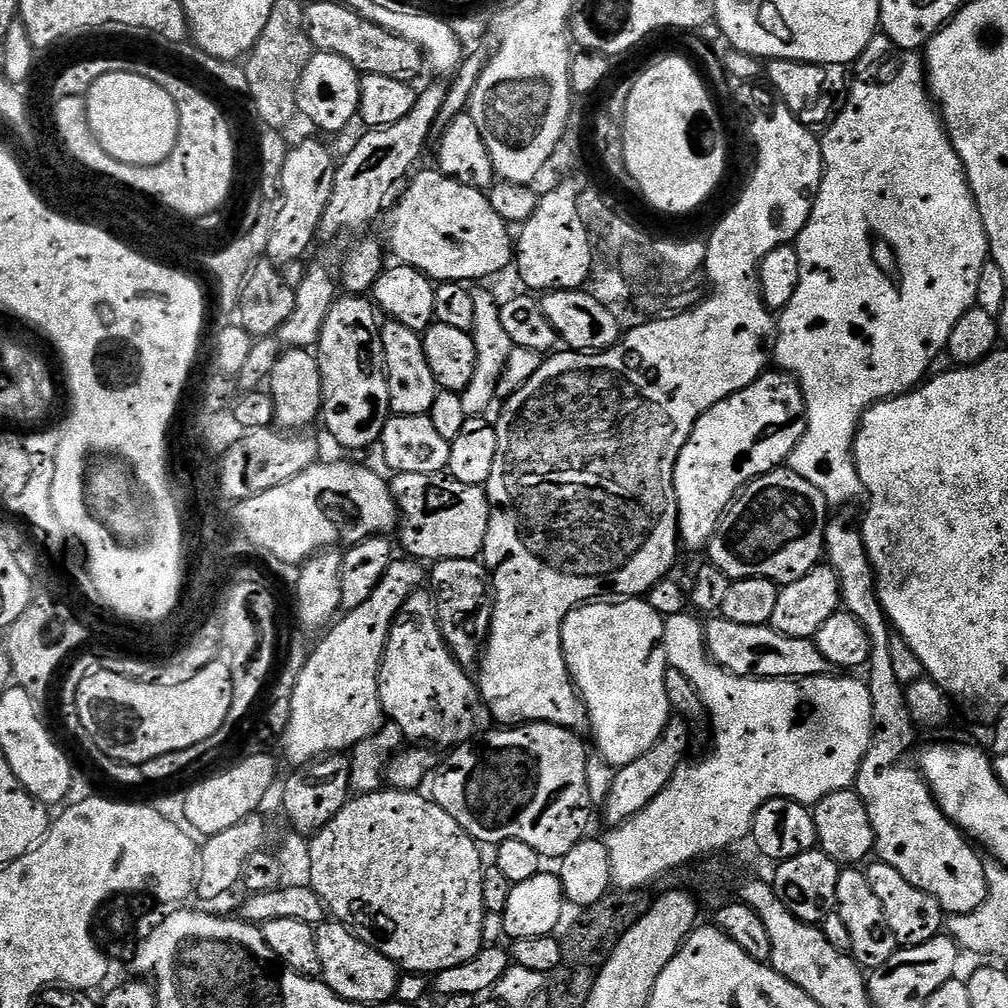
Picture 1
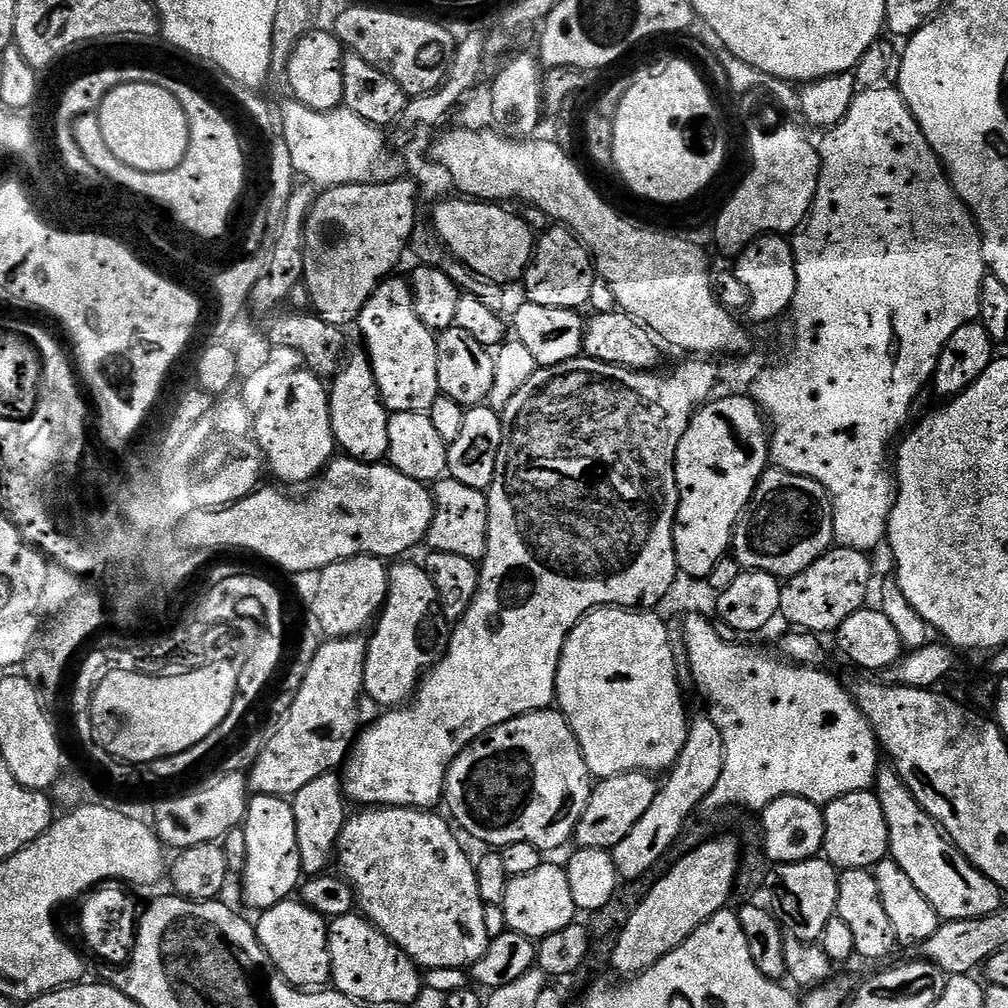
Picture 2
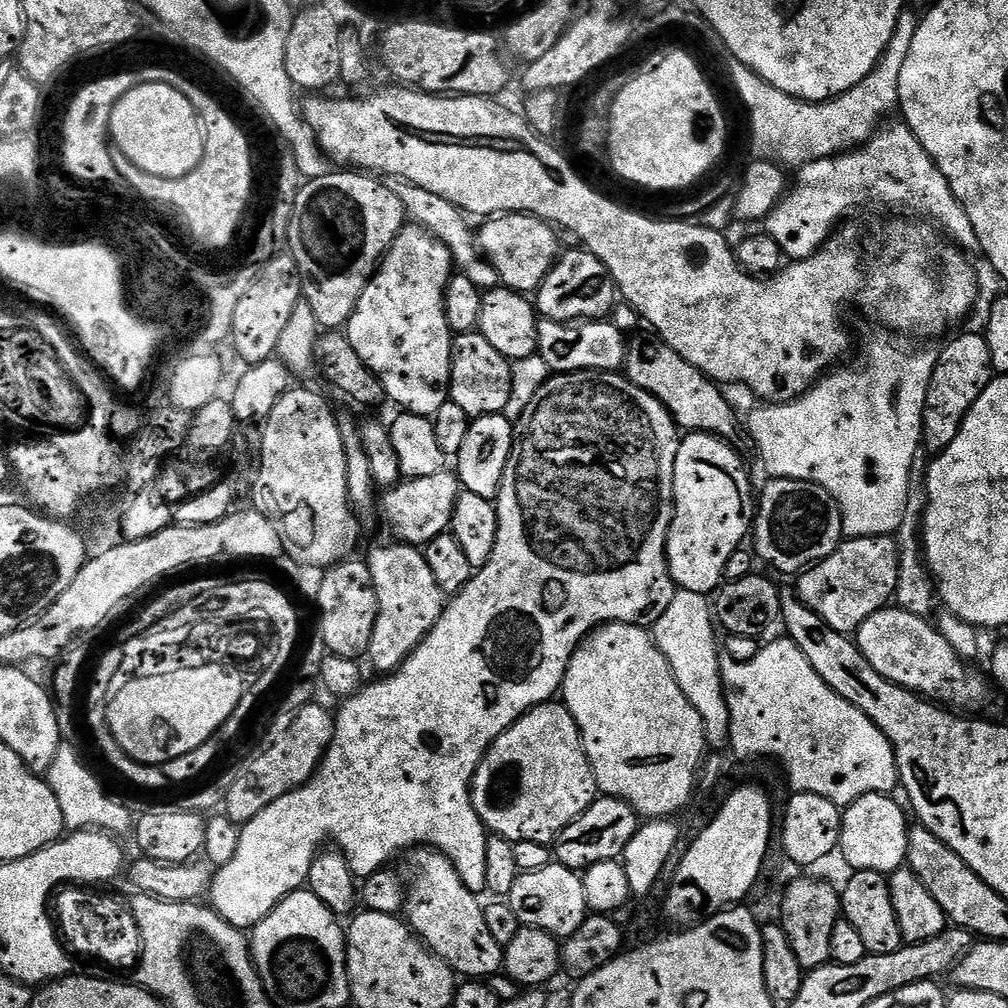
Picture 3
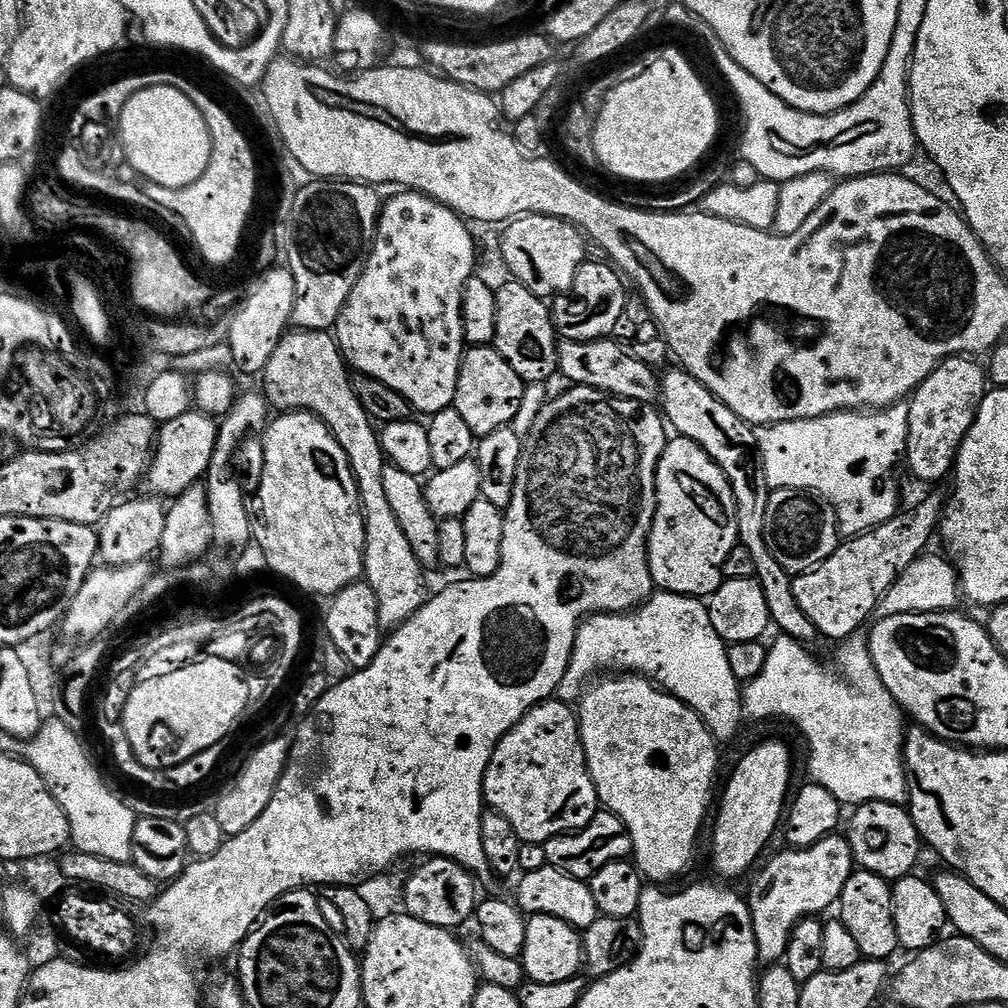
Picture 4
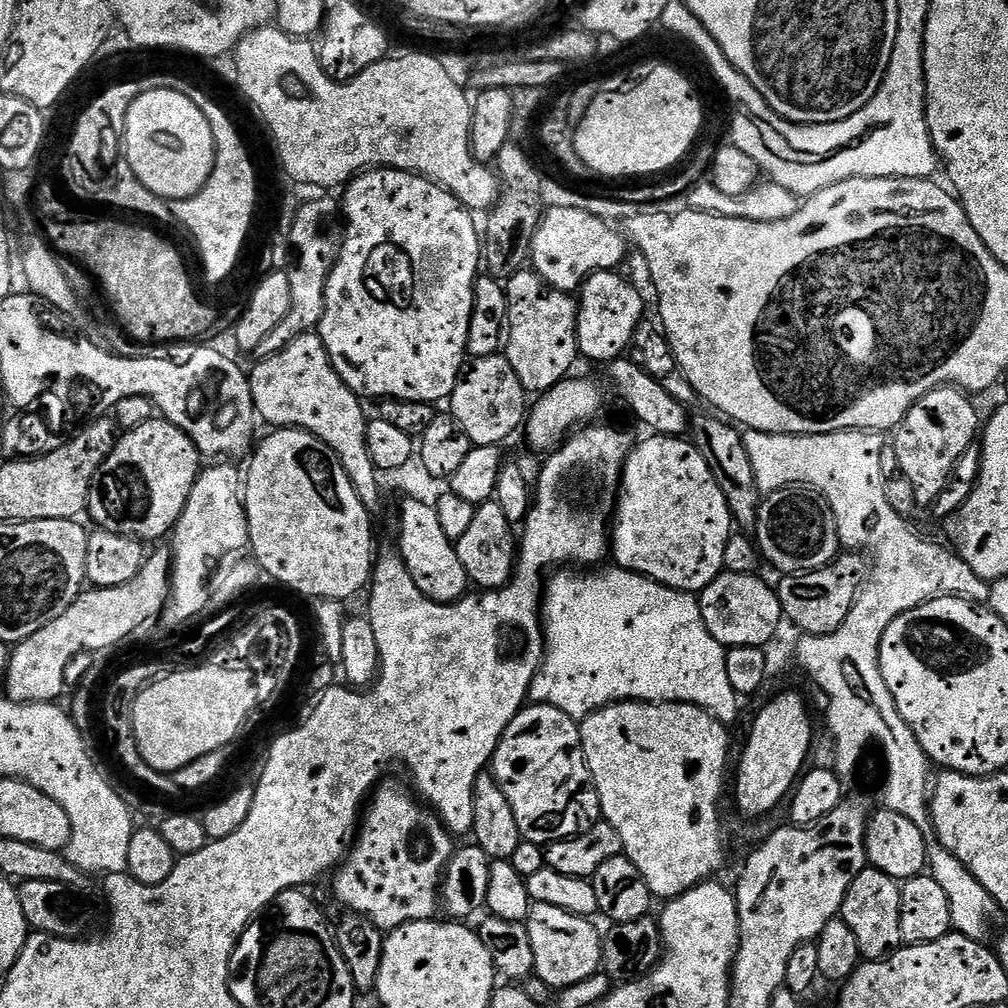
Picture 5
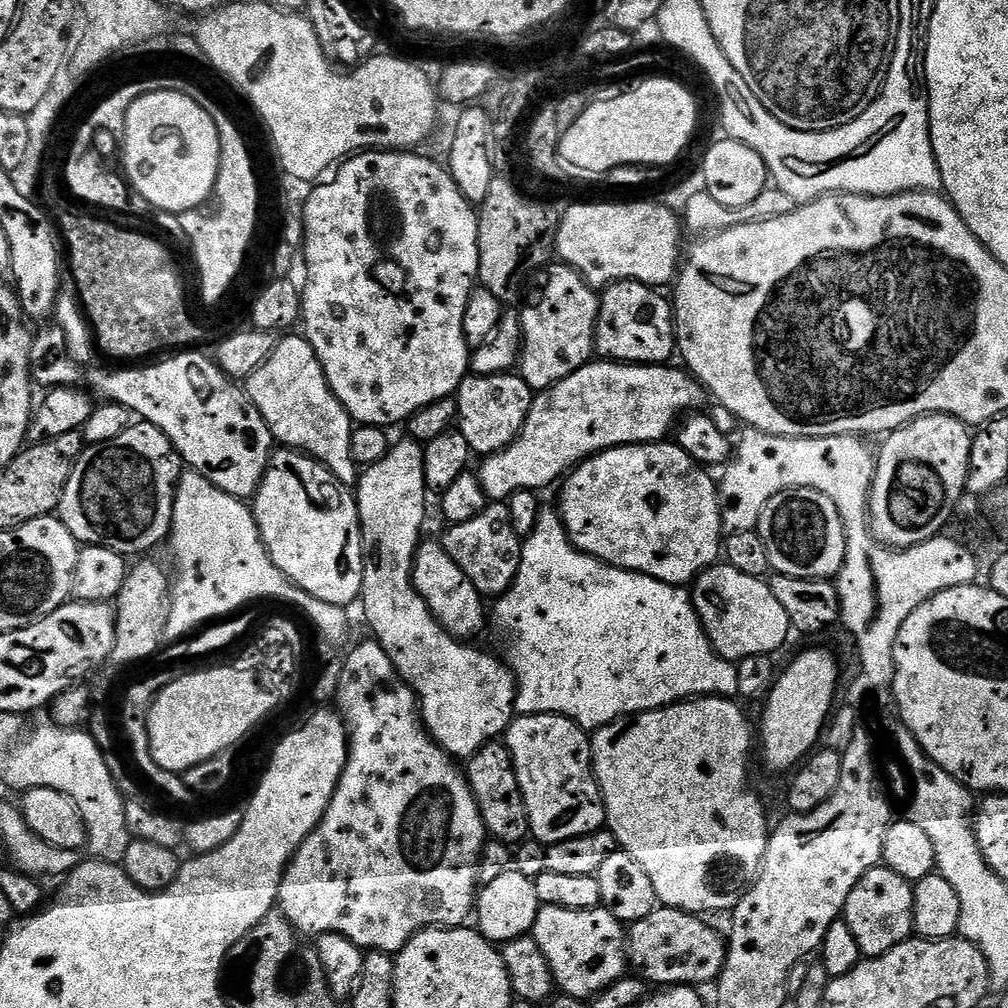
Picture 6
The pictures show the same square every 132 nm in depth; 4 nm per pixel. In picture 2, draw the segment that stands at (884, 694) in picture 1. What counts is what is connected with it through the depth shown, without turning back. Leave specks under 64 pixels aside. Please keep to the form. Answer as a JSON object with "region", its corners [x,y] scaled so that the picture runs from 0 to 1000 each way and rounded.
{"region":[[[884,760],[870,765],[867,785],[875,796],[879,808],[879,819],[883,823],[884,852],[899,863],[903,875],[919,890],[919,895],[927,899],[934,914],[965,913],[992,904],[994,886],[990,878],[978,867],[974,867],[952,845],[952,842],[940,832],[929,813],[907,792],[907,788],[895,776],[895,772]]]}

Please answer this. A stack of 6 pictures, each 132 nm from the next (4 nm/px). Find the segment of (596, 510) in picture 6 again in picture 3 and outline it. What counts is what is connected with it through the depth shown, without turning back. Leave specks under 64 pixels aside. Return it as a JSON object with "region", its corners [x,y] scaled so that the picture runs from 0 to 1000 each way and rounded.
{"region":[[[684,428],[676,436],[673,454],[669,458],[667,521],[663,523],[661,538],[663,564],[672,584],[702,591],[715,582],[724,550],[735,544],[748,520],[748,488],[746,492],[746,476],[741,463],[738,453],[724,440],[702,429]]]}

